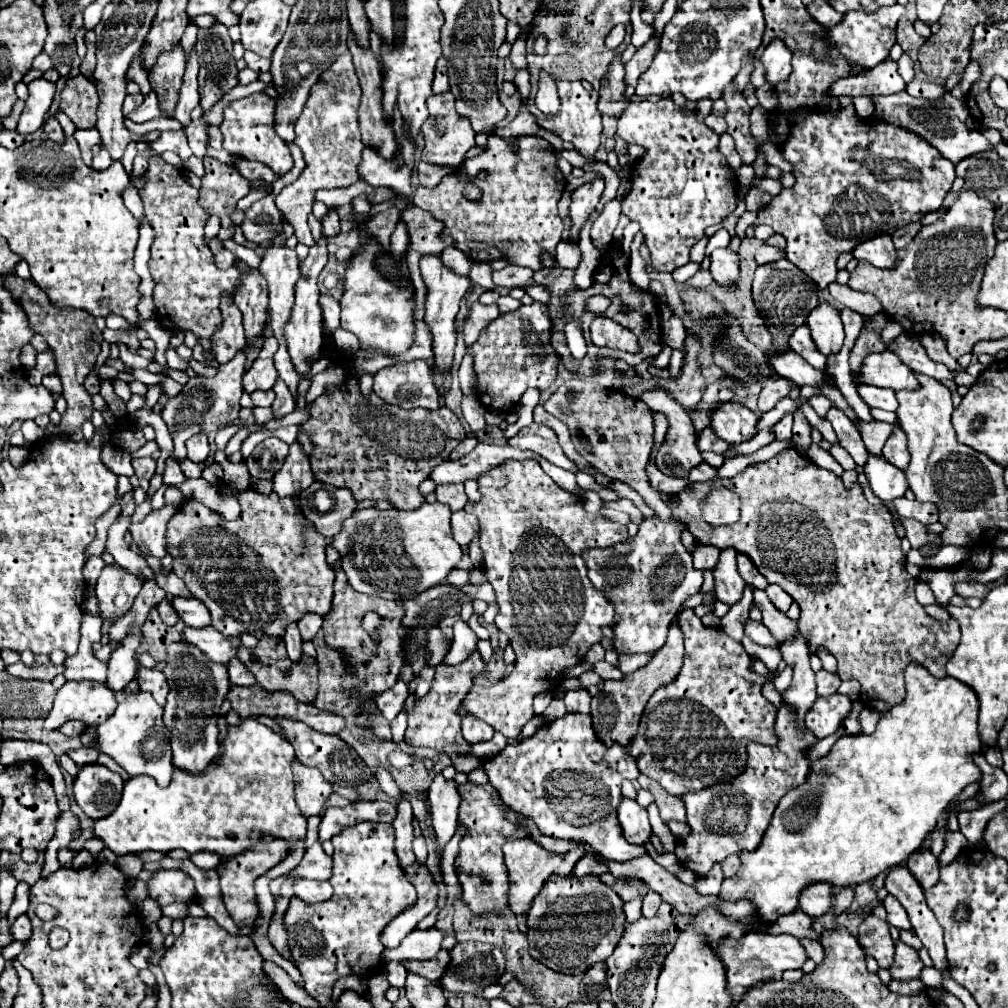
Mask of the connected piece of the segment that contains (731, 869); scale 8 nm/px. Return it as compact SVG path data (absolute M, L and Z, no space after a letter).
M728 856L728 858L722 862L722 872L724 872L724 876L726 876L726 878L732 878L732 876L736 874L738 866L740 866L740 858L738 858L738 856Z

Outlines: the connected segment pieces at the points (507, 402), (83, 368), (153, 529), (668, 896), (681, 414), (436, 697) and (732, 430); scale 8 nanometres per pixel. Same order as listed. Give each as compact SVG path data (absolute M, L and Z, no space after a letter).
M514 312L500 314L482 330L480 338L470 346L476 372L476 394L492 412L514 410L528 388L544 392L556 380L558 354L550 344L550 322L516 318Z
M12 276L12 278L4 278L4 284L20 300L24 312L28 314L32 330L36 334L42 334L46 338L48 346L56 354L56 364L58 364L56 374L62 378L62 384L64 384L62 396L68 402L66 414L62 416L62 422L60 422L60 430L72 434L86 420L90 420L92 412L94 412L94 408L92 408L92 396L84 388L84 378L90 374L90 366L94 366L94 362L96 362L96 358L100 354L102 332L98 330L92 314L84 314L84 310L62 310L60 312L60 308L52 306L52 302L44 294L44 290L40 290L34 282L26 282L22 278Z
M162 506L160 510L152 510L140 524L130 526L130 534L134 544L150 556L164 558L164 534L166 534L166 524L168 520L176 514L178 506Z
M650 854L626 860L626 862L612 862L612 860L600 860L608 866L608 872L620 880L642 880L648 884L654 892L662 896L664 902L672 904L680 914L696 914L706 904L720 902L716 896L700 896L692 886L682 884L676 876L666 872L660 864L652 860Z
M650 388L648 392L644 392L640 396L642 402L646 402L652 410L656 412L664 412L668 416L668 422L670 422L670 428L666 432L666 440L664 444L658 448L658 454L656 454L656 466L662 474L688 474L694 466L698 466L702 462L702 456L700 456L700 450L696 446L696 434L694 434L694 426L692 426L692 420L690 420L690 414L670 396L670 392L662 390L662 388Z
M472 652L464 662L456 664L456 666L448 666L448 664L440 664L436 668L436 674L434 674L434 680L432 680L432 688L426 696L418 698L414 702L414 708L406 710L406 716L408 716L408 728L406 728L406 736L404 740L408 744L412 744L414 748L420 748L420 746L426 746L426 748L436 748L438 752L444 752L454 768L458 772L464 772L464 774L470 774L472 770L476 768L482 768L482 760L472 754L470 750L470 744L462 738L462 732L460 732L460 714L458 714L458 704L460 704L460 698L464 698L464 694L470 692L472 688L472 680L486 668L480 652Z
M728 402L722 408L718 408L716 412L712 412L710 426L726 442L740 444L740 442L746 442L758 434L756 424L758 424L758 416L752 410L748 410L740 404Z

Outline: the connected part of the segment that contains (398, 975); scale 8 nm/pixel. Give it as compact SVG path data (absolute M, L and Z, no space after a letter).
M388 962L386 964L386 978L390 982L390 986L396 986L396 988L404 988L404 982L406 982L406 968L402 966L402 962Z

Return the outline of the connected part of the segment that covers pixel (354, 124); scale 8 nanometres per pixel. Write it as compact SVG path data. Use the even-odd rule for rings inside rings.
M344 52L332 66L320 76L320 82L310 92L304 112L296 122L296 140L294 144L300 146L304 152L306 168L294 184L284 186L284 190L276 196L276 208L284 214L286 222L294 228L294 236L298 242L312 246L314 238L306 224L308 214L312 212L314 192L320 188L346 188L360 180L358 166L362 162L362 138L358 130L358 104L360 104L360 84L354 72L352 56Z

